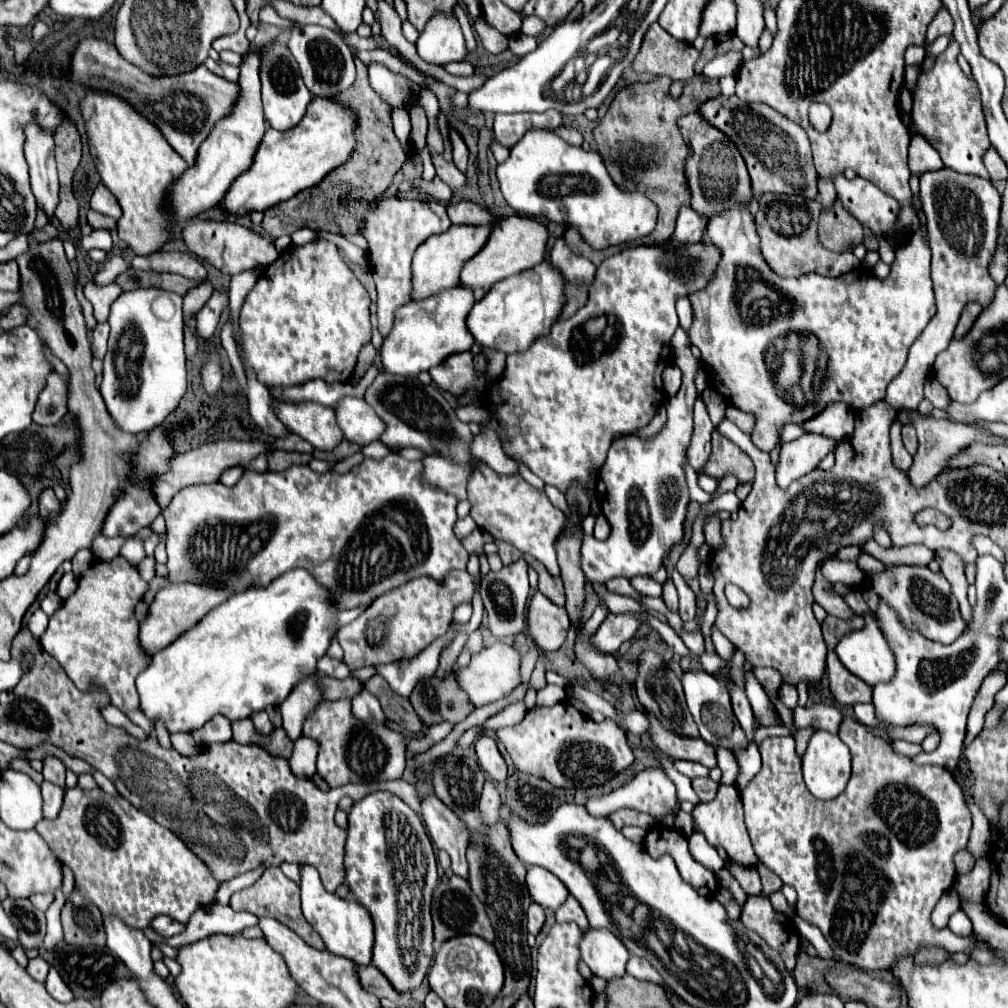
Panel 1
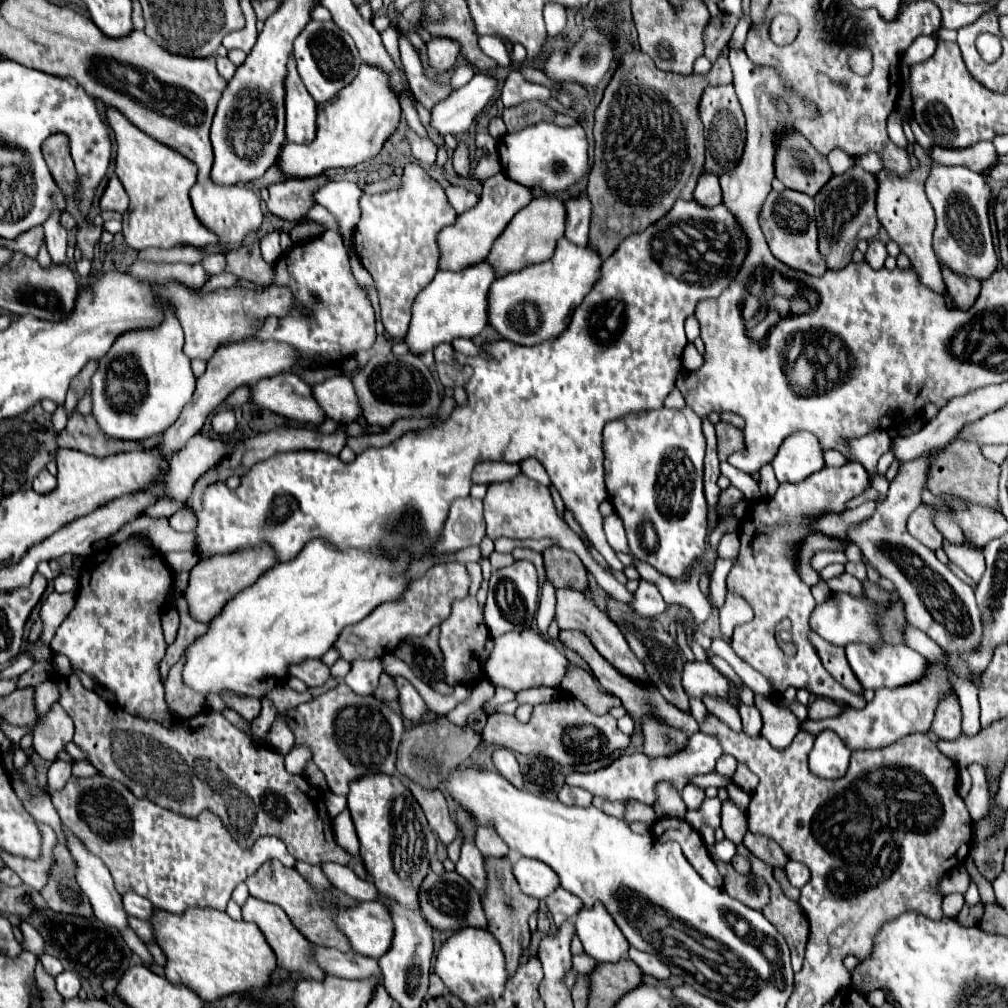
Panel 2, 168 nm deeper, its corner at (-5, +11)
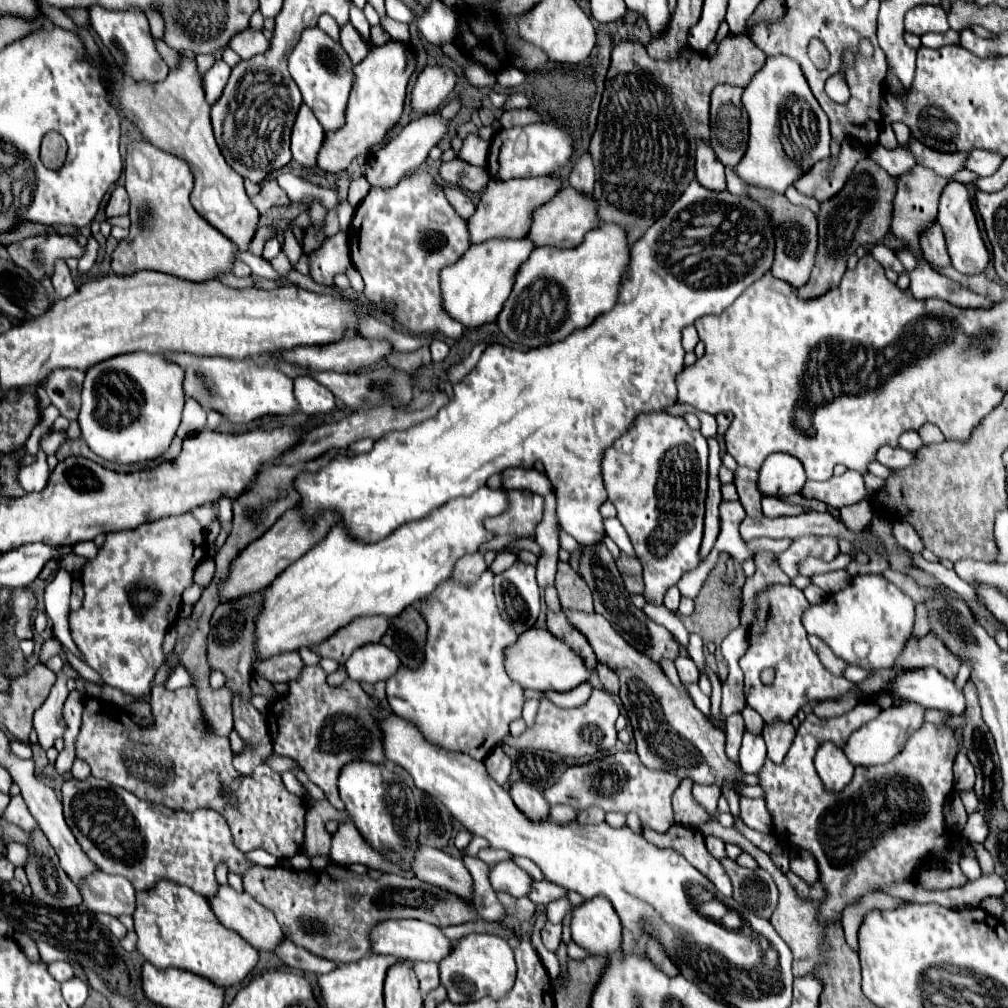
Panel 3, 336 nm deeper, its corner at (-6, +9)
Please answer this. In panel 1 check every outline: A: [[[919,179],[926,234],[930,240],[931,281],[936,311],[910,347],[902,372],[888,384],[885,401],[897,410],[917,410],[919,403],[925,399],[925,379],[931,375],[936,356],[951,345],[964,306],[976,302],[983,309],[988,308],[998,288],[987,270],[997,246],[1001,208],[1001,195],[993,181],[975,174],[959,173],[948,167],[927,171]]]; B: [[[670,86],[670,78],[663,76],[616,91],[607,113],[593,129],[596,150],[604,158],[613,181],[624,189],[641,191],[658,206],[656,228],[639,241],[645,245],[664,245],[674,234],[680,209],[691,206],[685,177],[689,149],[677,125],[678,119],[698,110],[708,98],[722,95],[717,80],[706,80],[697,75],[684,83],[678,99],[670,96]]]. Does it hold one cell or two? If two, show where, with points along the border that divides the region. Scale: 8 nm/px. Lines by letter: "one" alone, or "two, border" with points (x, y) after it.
A: one
B: one

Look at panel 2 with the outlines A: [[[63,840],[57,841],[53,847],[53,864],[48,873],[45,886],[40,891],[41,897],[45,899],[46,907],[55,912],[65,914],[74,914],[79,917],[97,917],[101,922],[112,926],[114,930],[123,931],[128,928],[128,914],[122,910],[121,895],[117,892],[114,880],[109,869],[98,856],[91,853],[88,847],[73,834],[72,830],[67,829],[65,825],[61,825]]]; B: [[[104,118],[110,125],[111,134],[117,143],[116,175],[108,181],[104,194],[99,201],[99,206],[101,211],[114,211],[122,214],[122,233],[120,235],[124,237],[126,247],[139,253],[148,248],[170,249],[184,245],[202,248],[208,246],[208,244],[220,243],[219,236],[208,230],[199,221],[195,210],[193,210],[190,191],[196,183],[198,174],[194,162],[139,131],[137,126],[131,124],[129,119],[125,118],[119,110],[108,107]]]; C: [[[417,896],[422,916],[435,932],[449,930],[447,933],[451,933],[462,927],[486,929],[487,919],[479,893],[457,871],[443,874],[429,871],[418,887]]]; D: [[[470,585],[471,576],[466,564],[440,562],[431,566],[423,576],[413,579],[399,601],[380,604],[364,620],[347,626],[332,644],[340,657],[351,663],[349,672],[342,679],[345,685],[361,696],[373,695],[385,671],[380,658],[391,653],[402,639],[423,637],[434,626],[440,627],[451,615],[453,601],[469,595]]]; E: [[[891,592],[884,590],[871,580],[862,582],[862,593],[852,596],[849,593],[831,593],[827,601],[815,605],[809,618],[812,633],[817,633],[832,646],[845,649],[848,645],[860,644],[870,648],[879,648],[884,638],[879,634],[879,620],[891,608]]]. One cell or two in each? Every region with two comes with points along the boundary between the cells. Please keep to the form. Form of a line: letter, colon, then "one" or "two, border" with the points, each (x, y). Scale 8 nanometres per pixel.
A: two, border (63, 840), (65, 849), (73, 864), (73, 877), (80, 891), (88, 899), (94, 916)
B: two, border (116, 174), (129, 198), (128, 207), (122, 215)
C: one
D: two, border (379, 658), (360, 658), (351, 663)
E: one

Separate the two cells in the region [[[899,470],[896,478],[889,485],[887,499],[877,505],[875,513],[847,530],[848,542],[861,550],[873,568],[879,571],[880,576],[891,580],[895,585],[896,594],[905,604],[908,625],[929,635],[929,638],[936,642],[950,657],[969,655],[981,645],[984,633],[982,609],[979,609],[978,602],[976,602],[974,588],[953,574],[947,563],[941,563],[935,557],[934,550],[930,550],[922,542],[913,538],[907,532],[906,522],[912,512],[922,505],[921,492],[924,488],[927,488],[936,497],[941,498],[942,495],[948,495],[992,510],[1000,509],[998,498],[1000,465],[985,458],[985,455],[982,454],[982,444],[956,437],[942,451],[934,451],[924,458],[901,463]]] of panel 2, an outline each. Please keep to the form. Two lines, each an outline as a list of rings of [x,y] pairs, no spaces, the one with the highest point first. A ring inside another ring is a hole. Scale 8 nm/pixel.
[[[956,437],[938,454],[929,458],[929,471],[926,471],[926,488],[936,497],[948,495],[964,502],[978,504],[992,510],[1000,509],[998,480],[1000,465],[985,458],[982,444]]]
[[[938,451],[912,462],[901,463],[900,471],[889,485],[887,499],[877,505],[875,513],[870,518],[851,526],[847,530],[847,539],[849,543],[856,545],[861,550],[873,568],[879,571],[880,576],[891,580],[895,585],[896,594],[905,604],[904,609],[908,625],[929,635],[929,638],[936,642],[950,657],[963,657],[963,655],[969,655],[977,650],[981,645],[984,633],[982,609],[979,609],[978,602],[976,602],[974,588],[953,574],[947,563],[943,564],[935,557],[934,550],[930,550],[922,542],[918,542],[907,532],[906,528],[909,516],[917,507],[922,505],[921,492],[926,488],[926,471],[929,471],[929,458],[935,454],[938,454]]]

